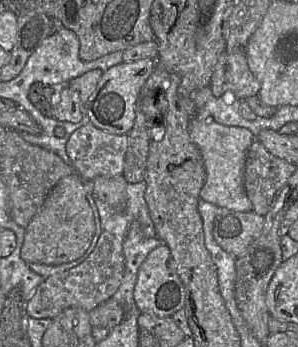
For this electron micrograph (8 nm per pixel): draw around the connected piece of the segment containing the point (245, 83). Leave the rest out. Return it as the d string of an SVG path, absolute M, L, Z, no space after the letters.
M244 50L224 51L220 55L210 86L215 97L229 96L239 101L258 95L260 91L260 82L249 69Z

